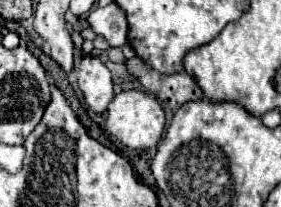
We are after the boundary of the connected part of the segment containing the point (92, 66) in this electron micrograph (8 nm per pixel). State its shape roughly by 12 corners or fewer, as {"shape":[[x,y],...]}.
{"shape":[[94,54],[78,66],[88,106],[104,114],[114,98],[110,70]]}

